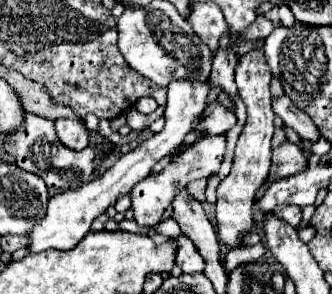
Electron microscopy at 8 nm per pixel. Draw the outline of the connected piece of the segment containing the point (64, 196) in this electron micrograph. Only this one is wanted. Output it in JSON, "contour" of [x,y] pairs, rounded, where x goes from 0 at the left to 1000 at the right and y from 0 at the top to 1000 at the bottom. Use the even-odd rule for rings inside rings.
{"contour":[[[518,276],[506,289],[506,357],[500,357],[500,378],[494,378],[494,405],[500,405],[494,439],[482,452],[458,459],[446,480],[434,480],[416,500],[404,500],[398,514],[367,520],[355,534],[355,548],[343,561],[331,561],[283,616],[247,629],[241,643],[187,650],[187,656],[151,670],[145,711],[139,711],[139,738],[127,745],[127,759],[108,779],[96,779],[96,793],[84,793],[84,806],[90,806],[84,854],[90,861],[120,861],[120,854],[139,854],[139,847],[181,847],[181,854],[223,847],[247,820],[247,806],[271,786],[277,752],[301,724],[313,724],[325,711],[325,697],[343,697],[355,663],[392,656],[398,636],[416,616],[428,616],[434,602],[452,595],[452,575],[458,575],[458,561],[470,548],[482,548],[500,527],[518,527],[518,514],[554,480],[554,466],[578,446],[584,412],[602,398],[602,384],[620,364],[627,310],[633,310],[633,296],[620,282]]]}

